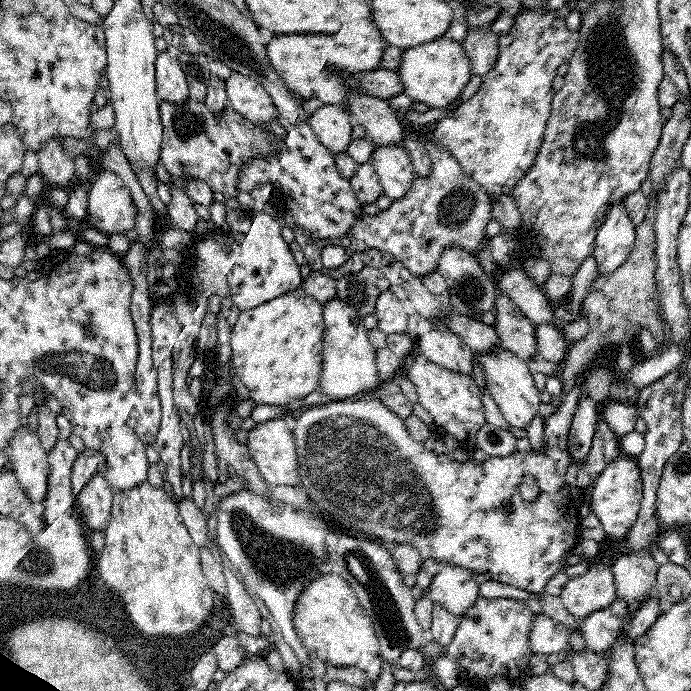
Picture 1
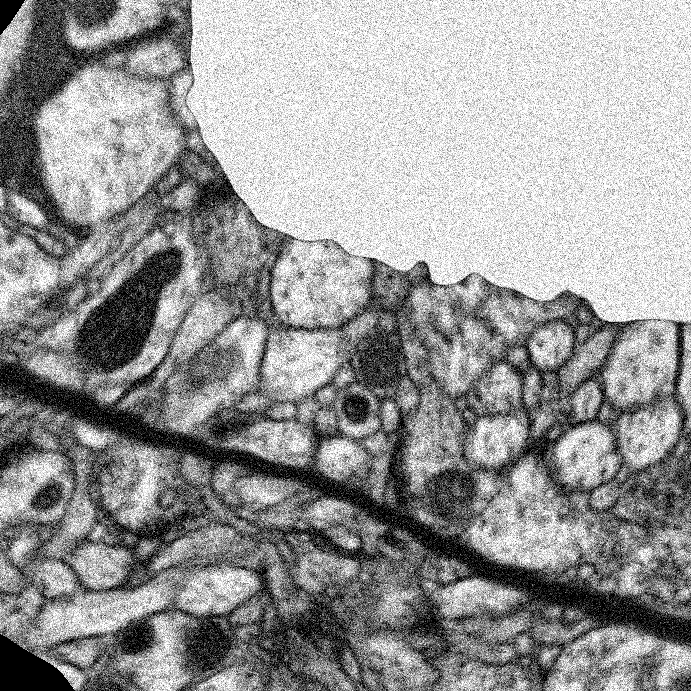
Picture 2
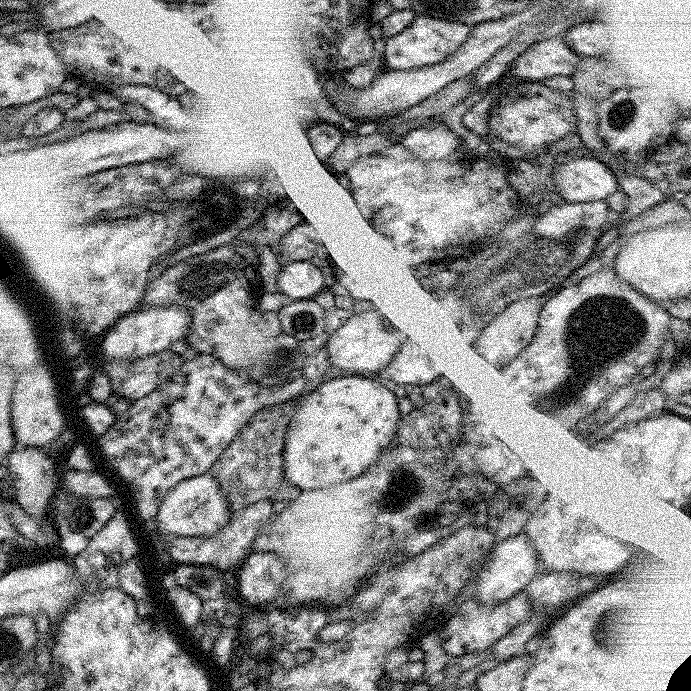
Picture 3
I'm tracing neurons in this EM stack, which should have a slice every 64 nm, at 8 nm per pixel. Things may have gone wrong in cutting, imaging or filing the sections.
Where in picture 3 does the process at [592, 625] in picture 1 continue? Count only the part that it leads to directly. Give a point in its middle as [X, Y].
[589, 39]

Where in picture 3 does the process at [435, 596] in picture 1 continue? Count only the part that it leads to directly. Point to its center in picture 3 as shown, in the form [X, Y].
[584, 178]

